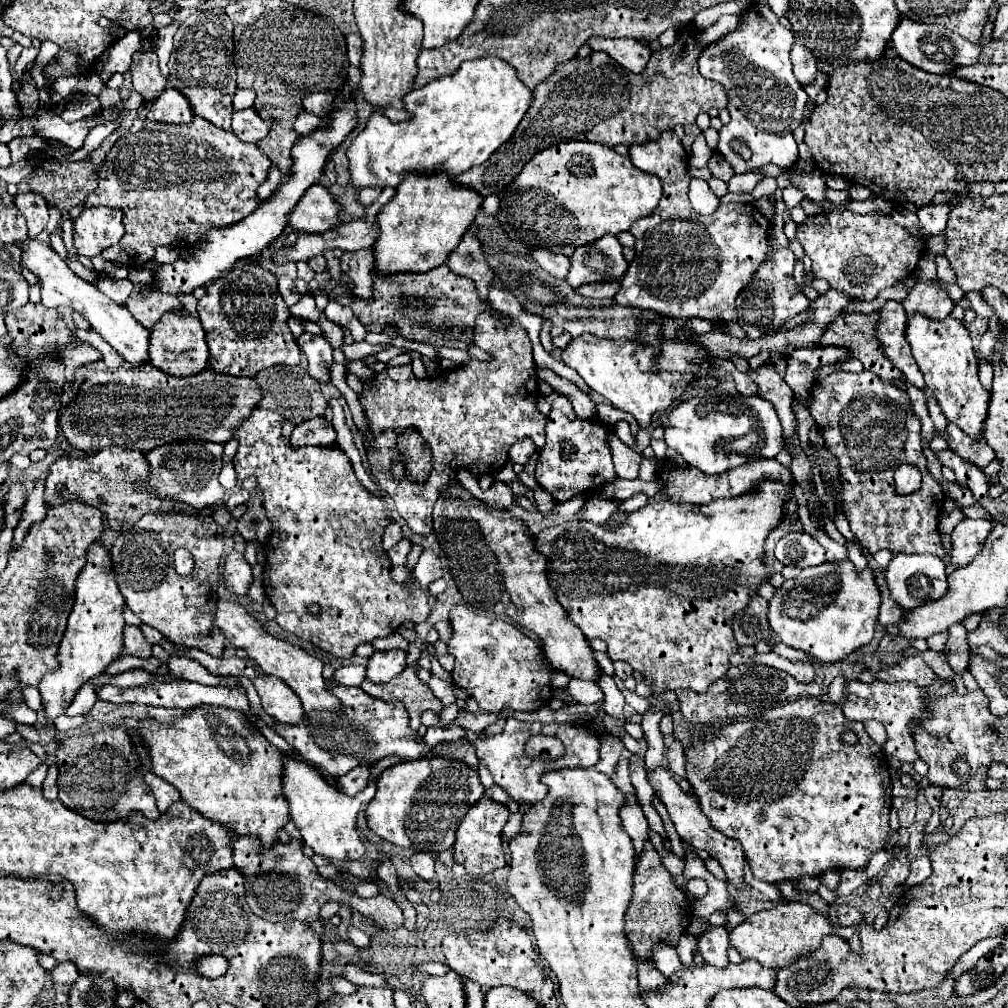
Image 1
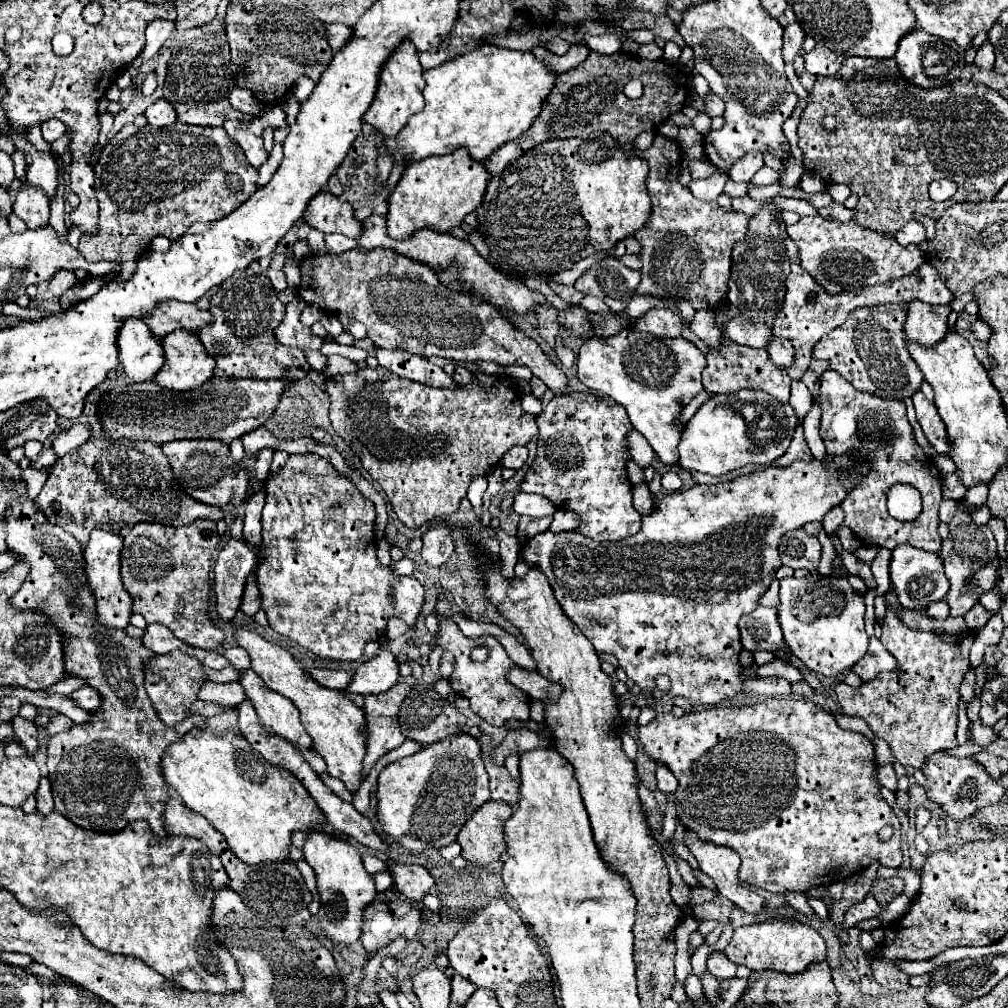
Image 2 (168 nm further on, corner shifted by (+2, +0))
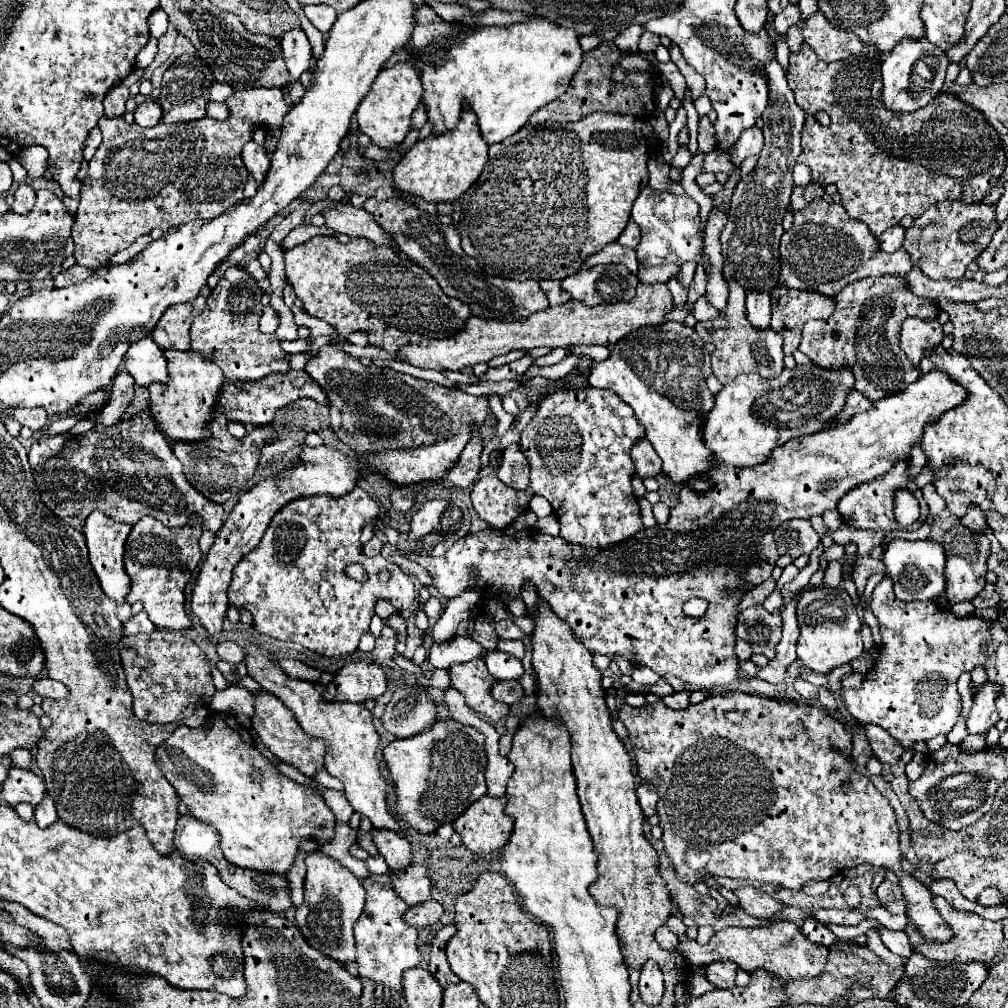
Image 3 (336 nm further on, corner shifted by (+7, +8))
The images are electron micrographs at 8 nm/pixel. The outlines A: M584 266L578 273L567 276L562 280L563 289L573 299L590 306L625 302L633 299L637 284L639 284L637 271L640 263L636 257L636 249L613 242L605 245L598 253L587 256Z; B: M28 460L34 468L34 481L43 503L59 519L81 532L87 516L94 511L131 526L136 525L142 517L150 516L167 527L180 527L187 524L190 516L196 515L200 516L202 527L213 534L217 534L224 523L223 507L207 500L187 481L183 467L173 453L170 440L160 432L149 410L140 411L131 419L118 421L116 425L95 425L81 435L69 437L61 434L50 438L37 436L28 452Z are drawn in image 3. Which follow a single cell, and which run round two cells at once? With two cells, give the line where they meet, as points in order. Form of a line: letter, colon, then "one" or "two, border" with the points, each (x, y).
A: two, border (585, 267), (615, 262), (624, 264), (636, 274)
B: two, border (69, 437), (60, 451), (33, 467)

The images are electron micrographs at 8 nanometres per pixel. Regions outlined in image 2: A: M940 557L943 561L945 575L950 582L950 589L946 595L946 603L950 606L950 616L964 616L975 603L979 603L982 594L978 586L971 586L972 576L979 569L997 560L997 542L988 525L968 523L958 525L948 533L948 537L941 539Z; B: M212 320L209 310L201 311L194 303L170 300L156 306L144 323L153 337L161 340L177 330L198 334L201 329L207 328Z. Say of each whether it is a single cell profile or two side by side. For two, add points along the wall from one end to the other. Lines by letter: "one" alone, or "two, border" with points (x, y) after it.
A: one
B: one

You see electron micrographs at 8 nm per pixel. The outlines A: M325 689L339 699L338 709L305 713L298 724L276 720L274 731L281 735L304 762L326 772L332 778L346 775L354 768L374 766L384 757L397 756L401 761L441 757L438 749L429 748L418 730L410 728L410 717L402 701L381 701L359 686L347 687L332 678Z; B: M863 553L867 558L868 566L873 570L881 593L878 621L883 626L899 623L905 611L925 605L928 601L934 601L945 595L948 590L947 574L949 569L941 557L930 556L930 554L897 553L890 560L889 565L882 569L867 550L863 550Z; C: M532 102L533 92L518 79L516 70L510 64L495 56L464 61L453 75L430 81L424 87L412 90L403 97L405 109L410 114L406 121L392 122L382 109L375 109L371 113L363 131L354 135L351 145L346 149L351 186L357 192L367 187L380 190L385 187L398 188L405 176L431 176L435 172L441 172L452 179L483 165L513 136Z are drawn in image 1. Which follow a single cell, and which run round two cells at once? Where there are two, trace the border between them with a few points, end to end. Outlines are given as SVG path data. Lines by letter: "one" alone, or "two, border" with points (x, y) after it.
A: one
B: two, border (883, 569), (888, 597), (905, 610)
C: one

